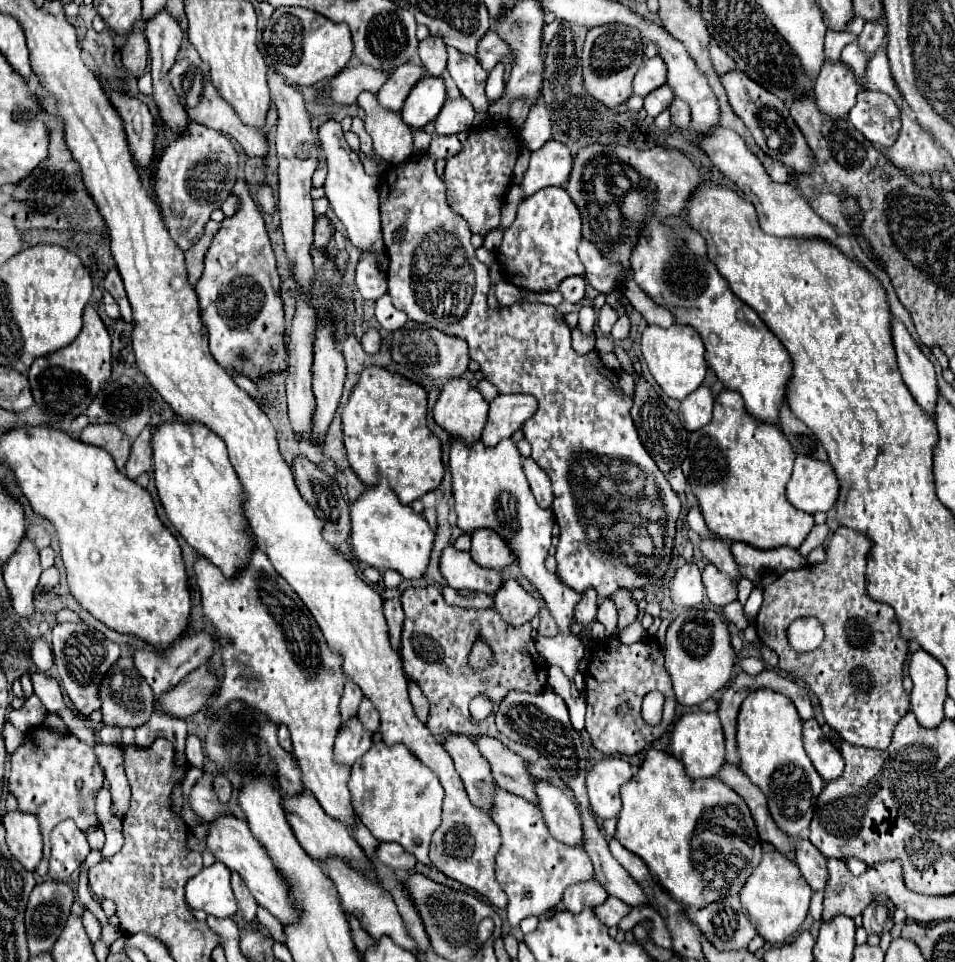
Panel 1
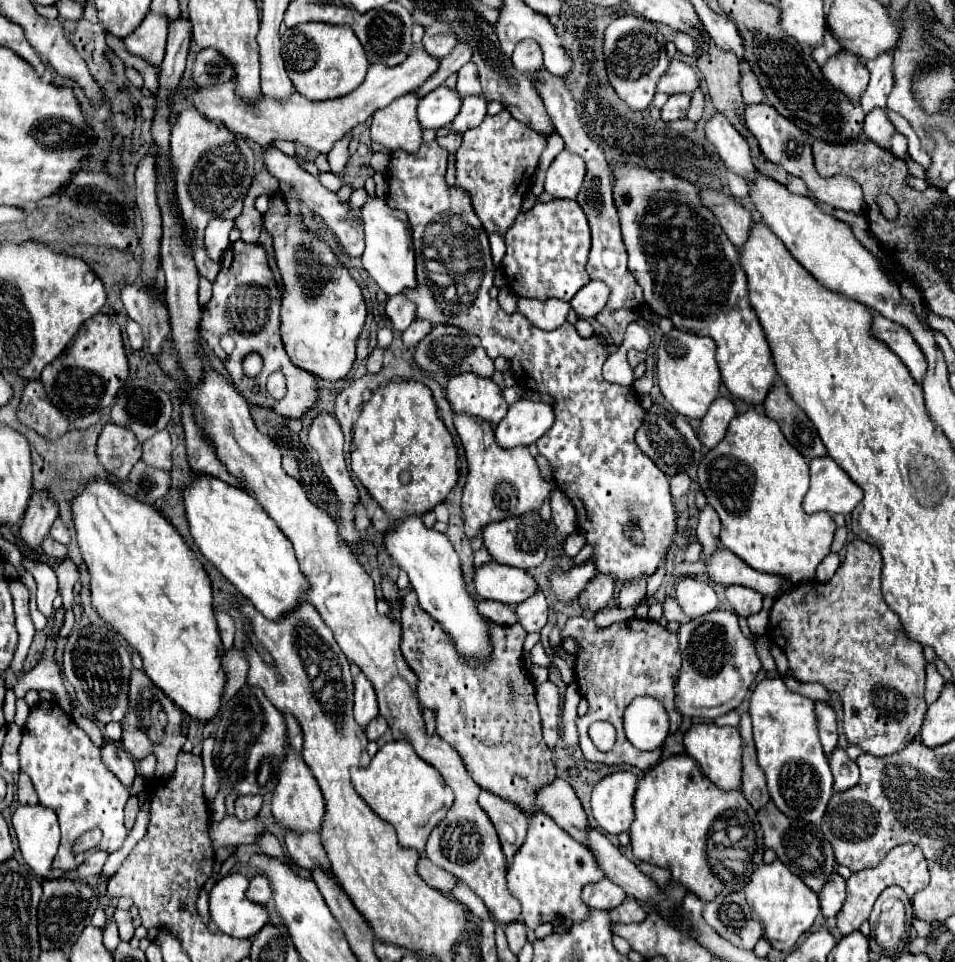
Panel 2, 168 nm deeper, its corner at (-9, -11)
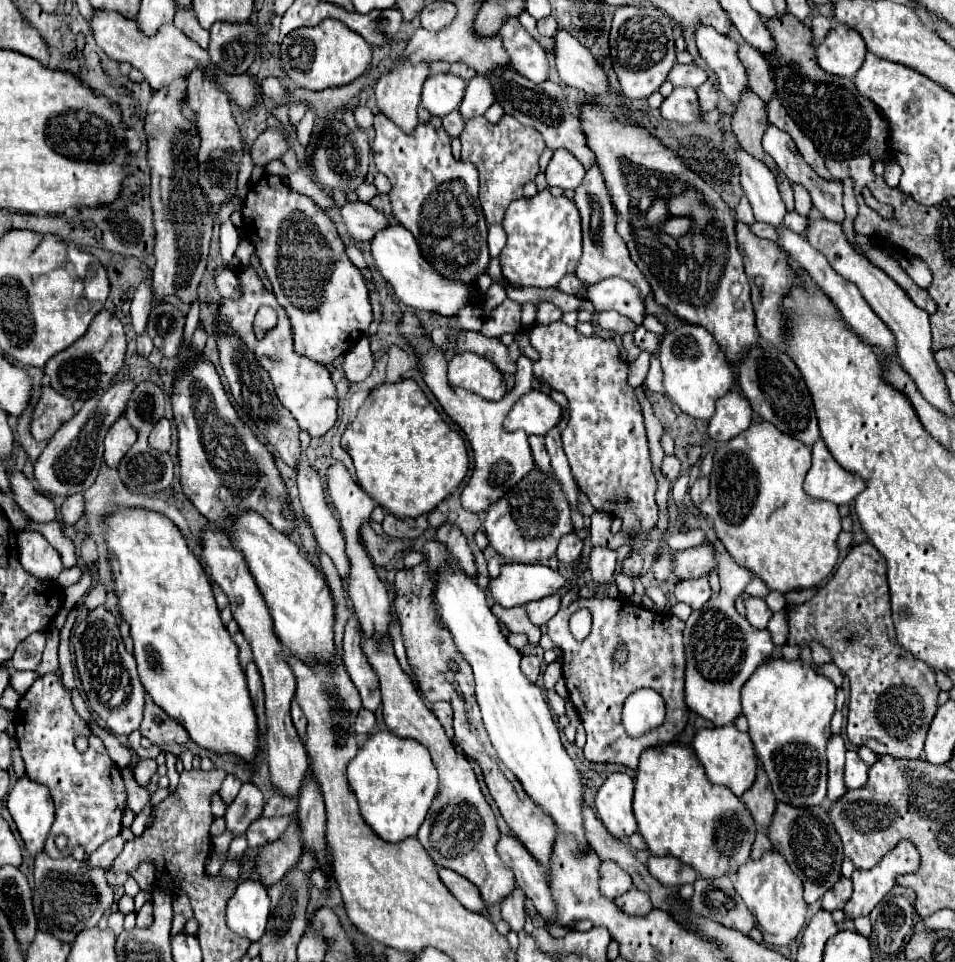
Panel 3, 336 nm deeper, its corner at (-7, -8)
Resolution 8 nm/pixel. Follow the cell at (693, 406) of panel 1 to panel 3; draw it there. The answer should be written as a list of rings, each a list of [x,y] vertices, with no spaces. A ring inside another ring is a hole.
[[[728,392],[718,398],[716,412],[708,420],[708,436],[716,442],[728,442],[744,432],[752,422],[752,408],[738,392]]]

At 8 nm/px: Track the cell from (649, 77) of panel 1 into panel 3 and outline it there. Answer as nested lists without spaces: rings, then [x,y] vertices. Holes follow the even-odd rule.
[[[674,64],[674,68],[668,74],[668,80],[674,86],[690,86],[690,88],[698,88],[708,80],[706,70],[698,68],[696,64]]]

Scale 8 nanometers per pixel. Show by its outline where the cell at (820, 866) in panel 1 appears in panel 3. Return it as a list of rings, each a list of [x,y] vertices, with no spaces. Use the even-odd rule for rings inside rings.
[[[842,876],[842,878],[832,886],[832,890],[828,890],[828,892],[822,896],[822,908],[828,910],[828,912],[838,910],[838,908],[842,908],[842,906],[846,904],[846,900],[850,898],[850,894],[852,894],[852,880]]]

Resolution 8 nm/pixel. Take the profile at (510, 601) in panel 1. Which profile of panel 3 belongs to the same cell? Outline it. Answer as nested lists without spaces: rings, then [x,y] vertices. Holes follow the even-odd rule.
[[[552,594],[552,596],[546,596],[542,600],[534,600],[534,602],[526,604],[528,618],[536,626],[544,626],[558,612],[558,608],[560,608],[560,596],[558,594]]]

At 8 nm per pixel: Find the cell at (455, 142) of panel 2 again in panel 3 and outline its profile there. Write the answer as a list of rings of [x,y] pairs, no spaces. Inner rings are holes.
[[[454,110],[454,112],[448,114],[446,118],[442,118],[442,126],[444,126],[444,130],[450,134],[450,138],[458,138],[458,136],[462,134],[462,130],[464,130],[464,120],[462,120],[462,116]]]

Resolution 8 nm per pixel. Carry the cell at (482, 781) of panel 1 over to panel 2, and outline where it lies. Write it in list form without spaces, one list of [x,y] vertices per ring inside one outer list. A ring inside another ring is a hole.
[[[488,791],[480,793],[480,807],[486,811],[486,815],[490,817],[490,821],[496,827],[500,843],[502,843],[502,851],[506,857],[506,865],[510,867],[516,851],[522,847],[522,843],[526,839],[528,817],[524,817],[524,813],[520,813],[520,809],[516,809],[516,805],[512,805]]]

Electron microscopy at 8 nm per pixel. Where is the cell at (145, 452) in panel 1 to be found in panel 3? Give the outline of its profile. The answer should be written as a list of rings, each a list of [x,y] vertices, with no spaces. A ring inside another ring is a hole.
[[[162,418],[154,426],[148,442],[150,442],[150,446],[154,446],[154,450],[162,450],[162,452],[168,452],[170,450],[170,442],[172,442],[170,440],[170,422],[166,418]]]

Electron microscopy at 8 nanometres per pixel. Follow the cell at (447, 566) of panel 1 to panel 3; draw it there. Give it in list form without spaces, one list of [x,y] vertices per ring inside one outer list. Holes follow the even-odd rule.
[[[502,564],[502,572],[490,580],[488,592],[494,602],[512,608],[556,594],[564,582],[564,576],[544,564]]]

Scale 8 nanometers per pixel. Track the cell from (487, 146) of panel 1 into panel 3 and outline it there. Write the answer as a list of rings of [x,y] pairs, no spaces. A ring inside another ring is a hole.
[[[508,114],[502,116],[498,124],[488,122],[484,116],[466,120],[466,128],[460,134],[462,140],[462,160],[470,162],[480,172],[480,204],[488,224],[500,224],[504,212],[512,200],[522,196],[526,182],[534,180],[538,174],[538,158],[544,152],[546,144],[538,130],[522,126],[516,118]]]

